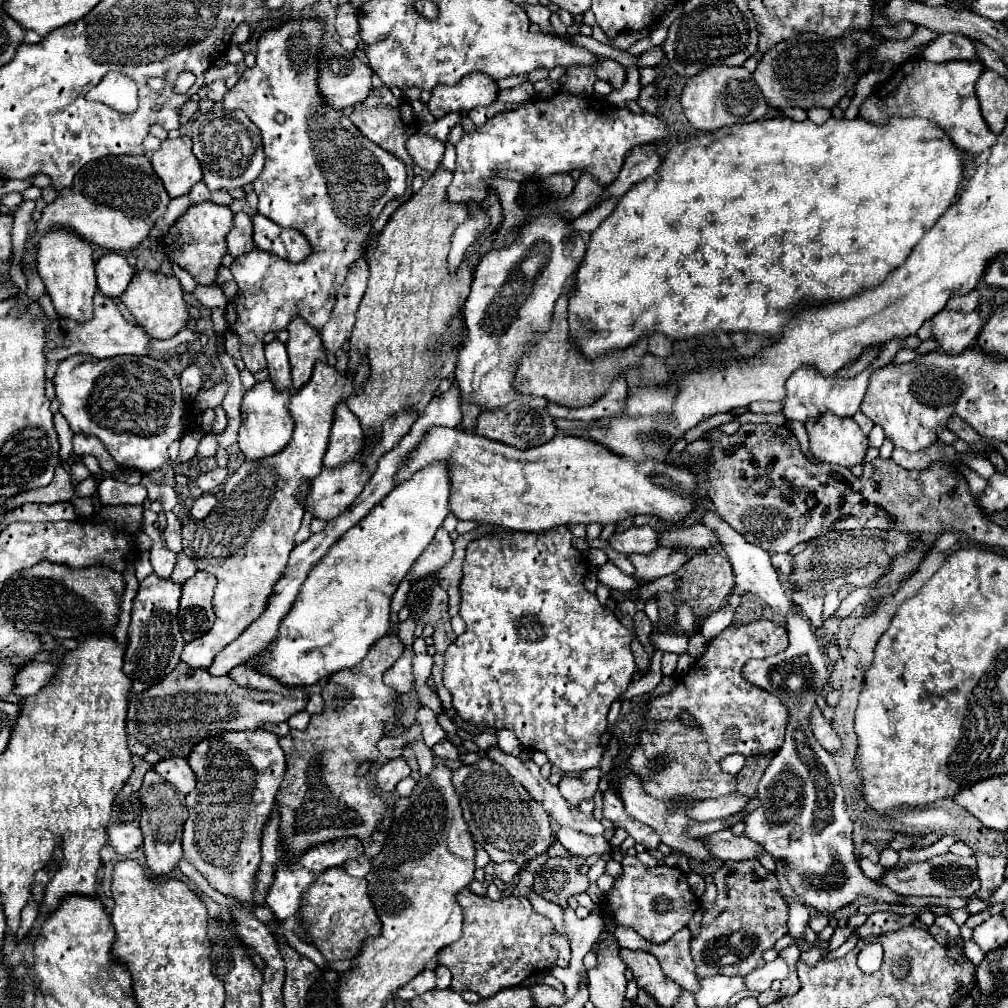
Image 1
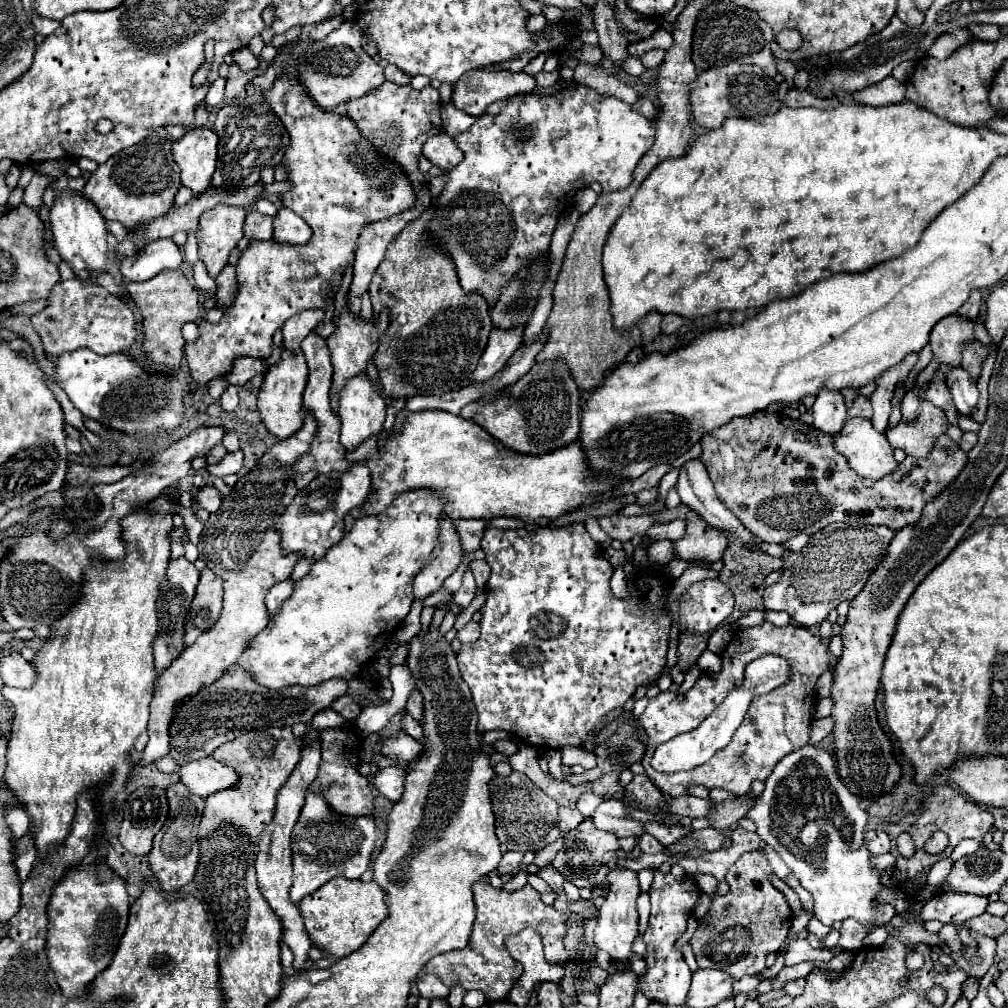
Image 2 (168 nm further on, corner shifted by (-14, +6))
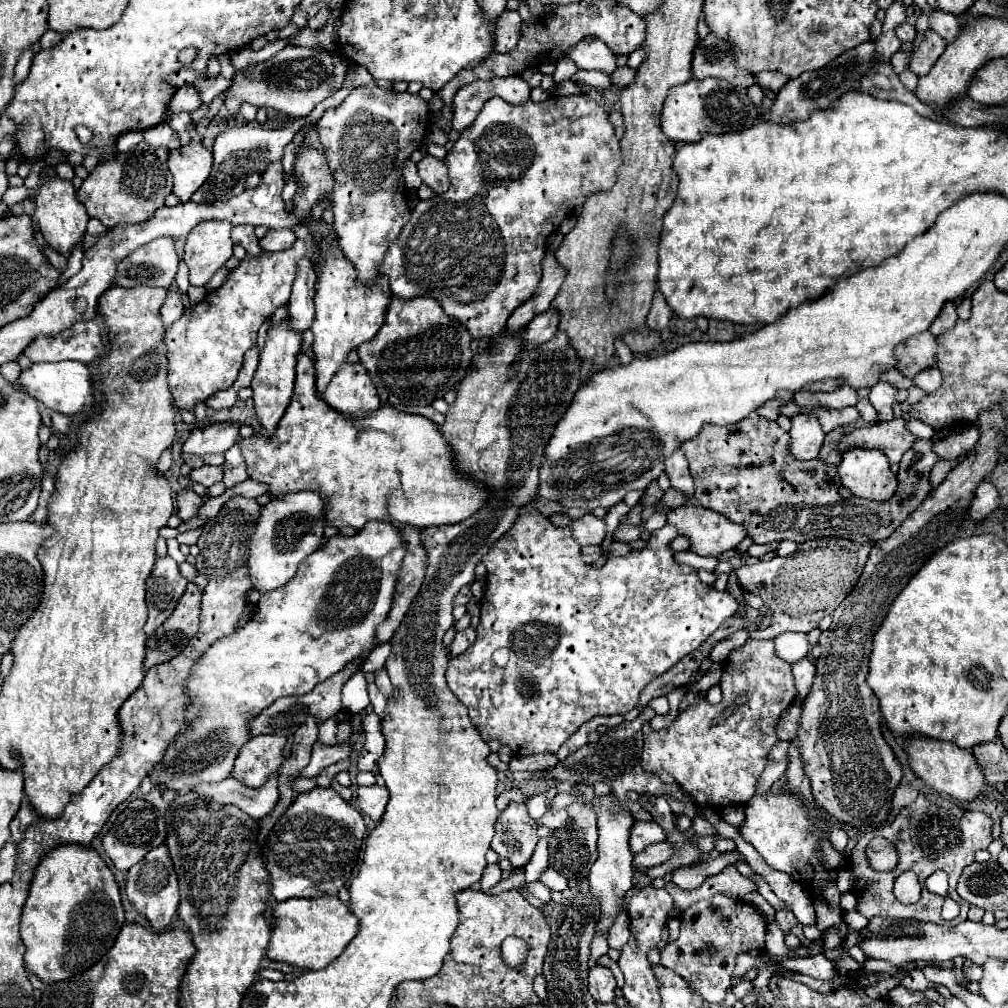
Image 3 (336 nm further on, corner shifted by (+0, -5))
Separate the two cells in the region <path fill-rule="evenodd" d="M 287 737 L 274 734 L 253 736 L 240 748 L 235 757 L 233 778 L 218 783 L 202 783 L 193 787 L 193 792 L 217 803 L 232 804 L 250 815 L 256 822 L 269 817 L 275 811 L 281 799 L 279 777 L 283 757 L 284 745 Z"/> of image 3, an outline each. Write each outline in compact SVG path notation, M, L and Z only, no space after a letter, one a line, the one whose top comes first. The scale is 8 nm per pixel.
M265 734L253 736L253 739L247 741L243 747L240 748L238 756L235 757L233 778L241 781L241 784L250 788L261 788L265 785L266 780L274 774L279 772L281 765L285 758L283 757L284 745L286 745L287 737L274 734Z
M280 772L266 780L261 788L250 788L235 778L218 783L202 783L193 787L193 792L217 803L232 804L250 815L256 822L269 817L281 799L279 790Z

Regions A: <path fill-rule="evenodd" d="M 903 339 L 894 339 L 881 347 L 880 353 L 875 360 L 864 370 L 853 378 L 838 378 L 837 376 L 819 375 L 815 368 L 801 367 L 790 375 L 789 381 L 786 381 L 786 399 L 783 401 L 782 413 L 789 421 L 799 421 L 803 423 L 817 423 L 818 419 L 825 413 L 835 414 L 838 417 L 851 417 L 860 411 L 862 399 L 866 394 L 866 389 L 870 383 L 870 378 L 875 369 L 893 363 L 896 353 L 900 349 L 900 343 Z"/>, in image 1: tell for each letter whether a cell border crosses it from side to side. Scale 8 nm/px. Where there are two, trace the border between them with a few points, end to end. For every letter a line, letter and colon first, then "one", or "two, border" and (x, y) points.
A: one

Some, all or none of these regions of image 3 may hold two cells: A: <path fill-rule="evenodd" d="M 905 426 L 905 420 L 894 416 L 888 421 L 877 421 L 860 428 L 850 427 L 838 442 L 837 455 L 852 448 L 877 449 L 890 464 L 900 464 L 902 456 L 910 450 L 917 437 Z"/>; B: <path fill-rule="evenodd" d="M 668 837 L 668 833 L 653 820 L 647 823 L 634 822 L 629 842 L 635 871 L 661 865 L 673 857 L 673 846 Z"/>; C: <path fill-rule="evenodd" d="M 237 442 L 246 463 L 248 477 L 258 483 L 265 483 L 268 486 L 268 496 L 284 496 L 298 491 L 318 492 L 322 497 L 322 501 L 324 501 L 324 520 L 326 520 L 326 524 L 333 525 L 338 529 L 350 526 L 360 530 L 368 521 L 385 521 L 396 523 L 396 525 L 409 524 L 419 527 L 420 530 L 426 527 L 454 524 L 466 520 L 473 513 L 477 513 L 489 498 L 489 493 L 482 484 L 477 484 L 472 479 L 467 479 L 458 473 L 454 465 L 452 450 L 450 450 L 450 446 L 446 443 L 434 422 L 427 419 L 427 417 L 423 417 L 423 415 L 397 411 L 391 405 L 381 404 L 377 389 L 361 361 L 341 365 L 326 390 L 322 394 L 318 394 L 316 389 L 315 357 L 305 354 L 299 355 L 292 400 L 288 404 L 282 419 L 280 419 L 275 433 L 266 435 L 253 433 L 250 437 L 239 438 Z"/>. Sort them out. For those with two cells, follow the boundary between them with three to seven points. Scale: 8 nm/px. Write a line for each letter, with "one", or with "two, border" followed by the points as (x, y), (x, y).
A: one
B: two, border (666, 840), (653, 842), (633, 854)
C: two, border (321, 394), (321, 398), (327, 404), (343, 415), (350, 417), (366, 416), (381, 406)

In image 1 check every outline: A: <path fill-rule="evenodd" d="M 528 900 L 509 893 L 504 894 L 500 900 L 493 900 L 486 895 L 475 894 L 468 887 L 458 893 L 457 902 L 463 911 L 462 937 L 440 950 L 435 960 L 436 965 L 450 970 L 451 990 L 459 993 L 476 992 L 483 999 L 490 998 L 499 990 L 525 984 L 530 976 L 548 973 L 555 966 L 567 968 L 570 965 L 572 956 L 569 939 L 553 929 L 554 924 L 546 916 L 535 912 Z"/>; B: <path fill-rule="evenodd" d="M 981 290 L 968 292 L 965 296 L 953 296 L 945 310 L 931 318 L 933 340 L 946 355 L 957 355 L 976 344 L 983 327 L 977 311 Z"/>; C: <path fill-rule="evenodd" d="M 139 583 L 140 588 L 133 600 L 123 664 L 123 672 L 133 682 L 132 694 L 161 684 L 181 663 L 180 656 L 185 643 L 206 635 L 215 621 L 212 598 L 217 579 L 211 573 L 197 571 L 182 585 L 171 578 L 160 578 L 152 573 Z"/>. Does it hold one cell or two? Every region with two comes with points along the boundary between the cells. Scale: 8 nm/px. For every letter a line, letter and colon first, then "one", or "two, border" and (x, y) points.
A: two, border (553, 929), (550, 932), (550, 942), (556, 952), (555, 963), (557, 965)
B: two, border (945, 309), (949, 308), (962, 312), (976, 311)
C: two, border (182, 585), (177, 619), (180, 633), (185, 642)

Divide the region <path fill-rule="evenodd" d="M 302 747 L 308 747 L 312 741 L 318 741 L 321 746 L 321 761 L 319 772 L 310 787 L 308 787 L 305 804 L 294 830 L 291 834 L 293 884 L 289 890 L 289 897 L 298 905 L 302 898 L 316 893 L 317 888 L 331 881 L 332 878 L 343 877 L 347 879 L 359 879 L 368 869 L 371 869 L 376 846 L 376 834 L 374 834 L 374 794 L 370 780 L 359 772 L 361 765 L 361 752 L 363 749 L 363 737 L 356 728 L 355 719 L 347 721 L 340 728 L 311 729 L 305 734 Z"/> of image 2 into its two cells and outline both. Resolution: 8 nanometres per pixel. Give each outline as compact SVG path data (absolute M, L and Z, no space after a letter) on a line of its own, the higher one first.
M355 719L347 721L340 728L311 729L305 734L302 747L308 747L312 741L318 741L321 746L321 761L316 775L307 793L321 794L326 799L328 807L336 814L350 817L372 816L374 814L374 794L370 780L359 772L363 737L356 728Z
M307 793L305 804L294 830L291 834L293 884L289 890L289 897L298 905L302 898L316 893L317 888L331 881L332 878L343 877L347 879L359 879L368 869L371 869L376 846L376 834L374 834L374 818L372 816L350 817L336 814L328 807L326 799L321 794Z

